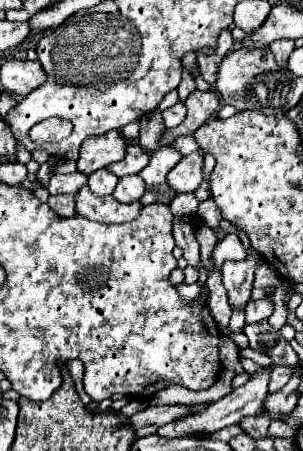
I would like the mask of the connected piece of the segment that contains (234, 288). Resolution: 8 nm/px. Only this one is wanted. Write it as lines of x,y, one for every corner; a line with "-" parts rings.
254,250
250,258
244,260
226,260
222,264
222,282
230,298
230,306
246,306
250,300
252,292
252,282
254,282
254,270
262,264
260,254

